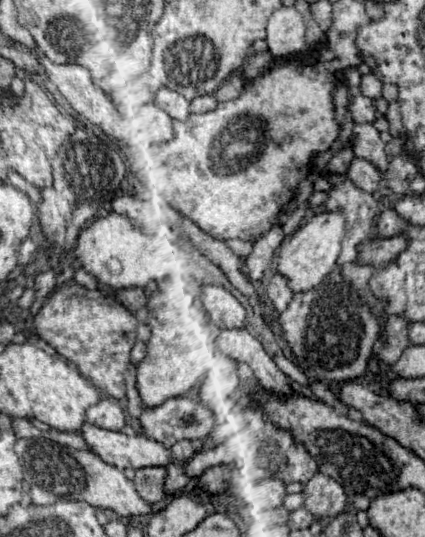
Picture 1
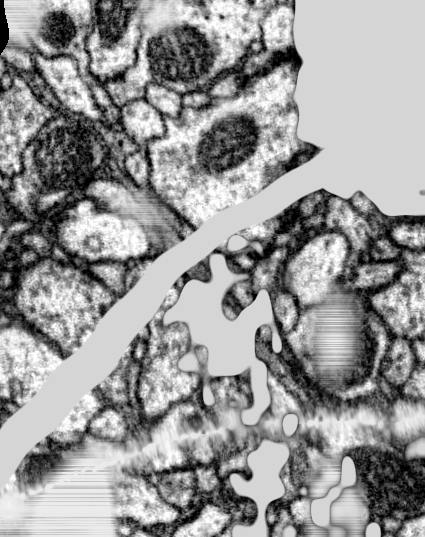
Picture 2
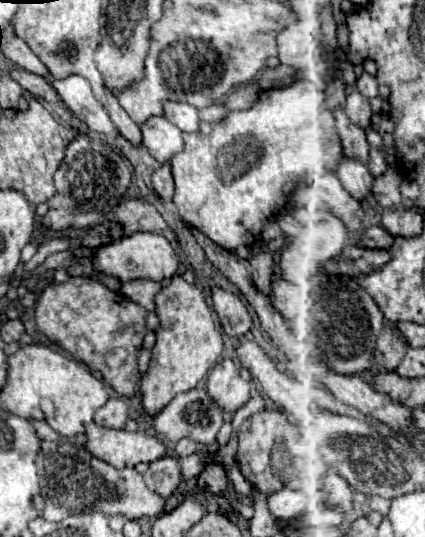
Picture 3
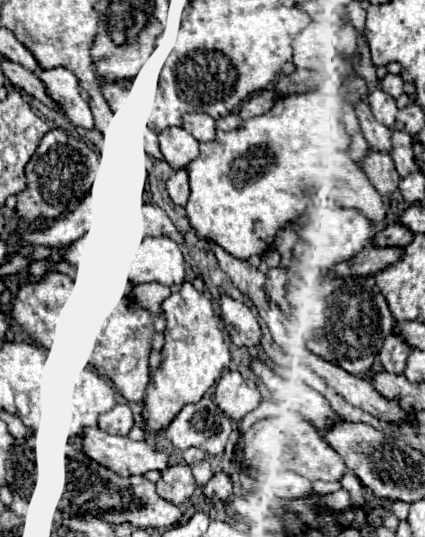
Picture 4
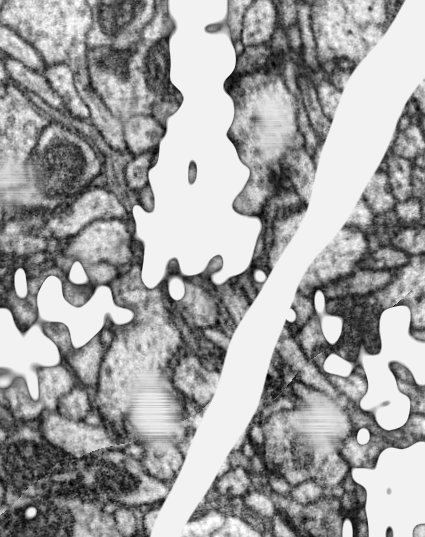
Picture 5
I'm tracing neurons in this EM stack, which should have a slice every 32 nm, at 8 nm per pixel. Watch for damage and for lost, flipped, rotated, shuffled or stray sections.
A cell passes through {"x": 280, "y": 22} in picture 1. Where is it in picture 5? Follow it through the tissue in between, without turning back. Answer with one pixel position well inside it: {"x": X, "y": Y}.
{"x": 259, "y": 22}

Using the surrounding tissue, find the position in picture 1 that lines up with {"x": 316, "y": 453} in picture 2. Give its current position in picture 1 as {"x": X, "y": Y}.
{"x": 286, "y": 433}

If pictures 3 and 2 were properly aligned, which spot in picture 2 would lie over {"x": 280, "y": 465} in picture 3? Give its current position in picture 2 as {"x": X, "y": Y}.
{"x": 300, "y": 470}

